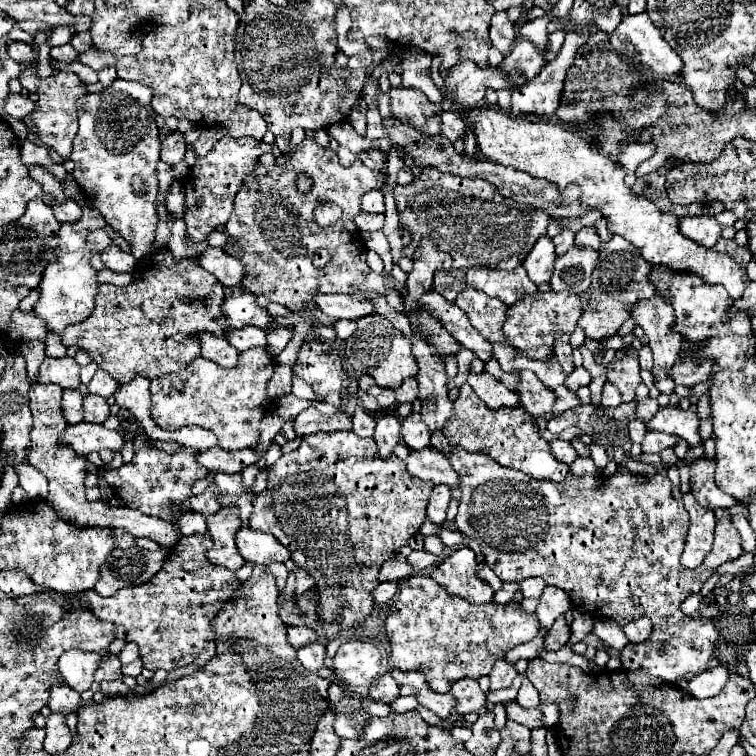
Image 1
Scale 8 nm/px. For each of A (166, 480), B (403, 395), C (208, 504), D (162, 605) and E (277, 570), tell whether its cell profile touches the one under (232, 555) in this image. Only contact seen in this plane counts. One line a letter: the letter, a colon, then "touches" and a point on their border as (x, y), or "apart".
A: apart
B: apart
C: touches (214, 513)
D: touches (212, 561)
E: apart

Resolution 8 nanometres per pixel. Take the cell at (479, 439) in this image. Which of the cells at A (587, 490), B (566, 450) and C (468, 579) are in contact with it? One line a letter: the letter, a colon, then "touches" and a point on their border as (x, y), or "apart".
A: touches (510, 467)
B: touches (556, 458)
C: apart

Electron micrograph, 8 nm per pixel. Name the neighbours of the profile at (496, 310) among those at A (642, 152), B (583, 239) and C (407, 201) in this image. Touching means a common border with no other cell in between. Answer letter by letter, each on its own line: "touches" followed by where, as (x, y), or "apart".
A: apart
B: apart
C: touches (459, 293)

